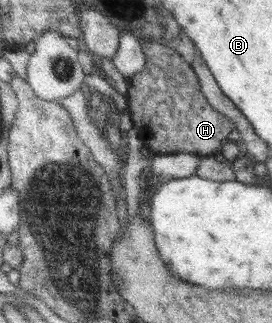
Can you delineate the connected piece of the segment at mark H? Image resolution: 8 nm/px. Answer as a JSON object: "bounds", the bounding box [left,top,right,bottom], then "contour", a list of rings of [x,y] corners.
{"bounds":[122,40,233,156],"contour":[[[156,40],[142,43],[146,56],[144,69],[127,79],[127,94],[122,102],[134,117],[135,129],[140,133],[142,145],[150,153],[188,153],[212,156],[220,151],[233,129],[233,122],[216,111],[202,93],[197,75],[191,65],[170,45]]]}

